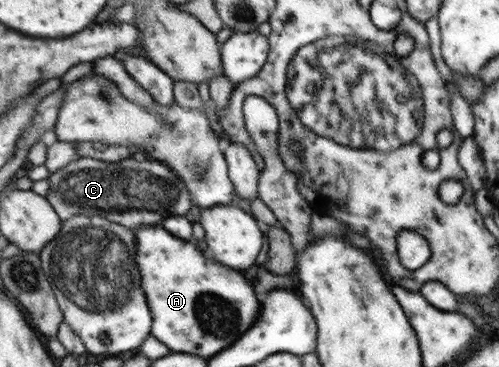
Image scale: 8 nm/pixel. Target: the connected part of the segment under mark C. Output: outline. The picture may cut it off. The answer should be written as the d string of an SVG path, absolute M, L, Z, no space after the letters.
M79 157L58 171L51 172L47 178L50 189L45 197L55 206L56 213L59 213L64 221L68 221L73 215L100 216L107 218L108 221L116 221L118 225L128 225L132 229L138 229L140 225L158 226L172 215L184 216L190 211L193 205L189 197L190 192L178 178L177 173L160 160L150 161L130 157L124 161L110 163L90 157Z

